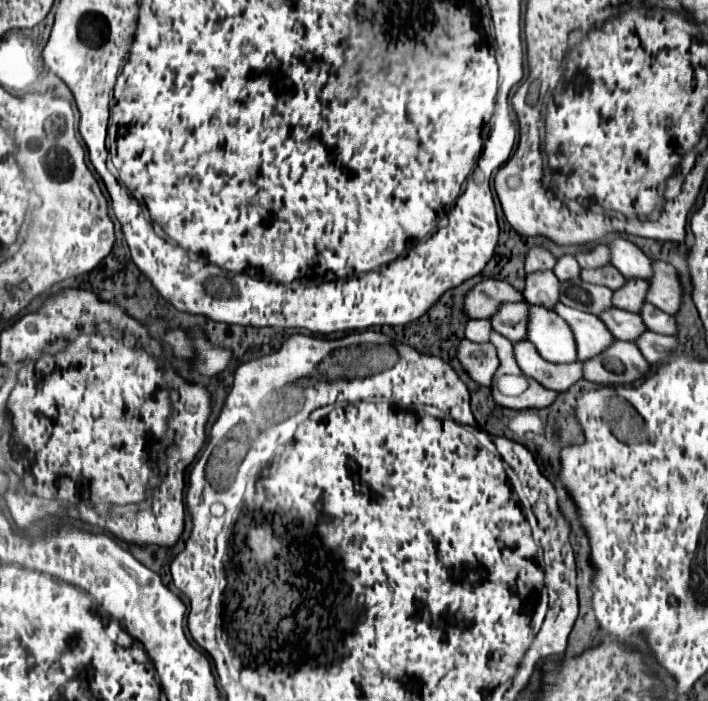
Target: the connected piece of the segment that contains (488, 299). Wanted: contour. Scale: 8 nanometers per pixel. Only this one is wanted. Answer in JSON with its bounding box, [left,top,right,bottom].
[464,279,524,319]

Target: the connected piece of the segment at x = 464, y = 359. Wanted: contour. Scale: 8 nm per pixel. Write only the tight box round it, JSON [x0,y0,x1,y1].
[458,339,500,385]

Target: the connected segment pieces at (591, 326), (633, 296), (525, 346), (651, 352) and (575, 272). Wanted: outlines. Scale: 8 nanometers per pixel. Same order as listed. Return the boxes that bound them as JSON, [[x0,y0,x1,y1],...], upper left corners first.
[[554,305,612,361],[614,279,648,313],[514,341,582,391],[636,331,678,365],[554,255,580,281]]

